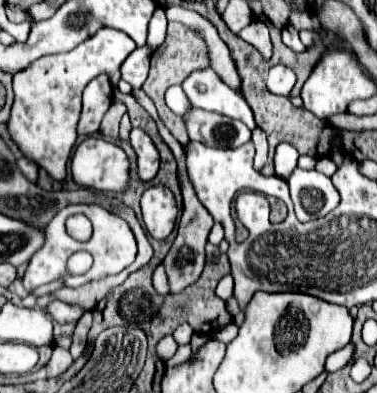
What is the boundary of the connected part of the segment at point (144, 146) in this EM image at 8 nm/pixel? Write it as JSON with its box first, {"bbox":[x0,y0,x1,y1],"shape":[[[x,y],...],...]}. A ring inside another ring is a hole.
{"bbox":[130,128,160,182],"shape":[[[132,128],[130,144],[138,156],[138,178],[142,182],[150,182],[156,176],[158,166],[160,166],[160,156],[158,156],[154,142],[150,140],[150,136],[144,130]]]}

